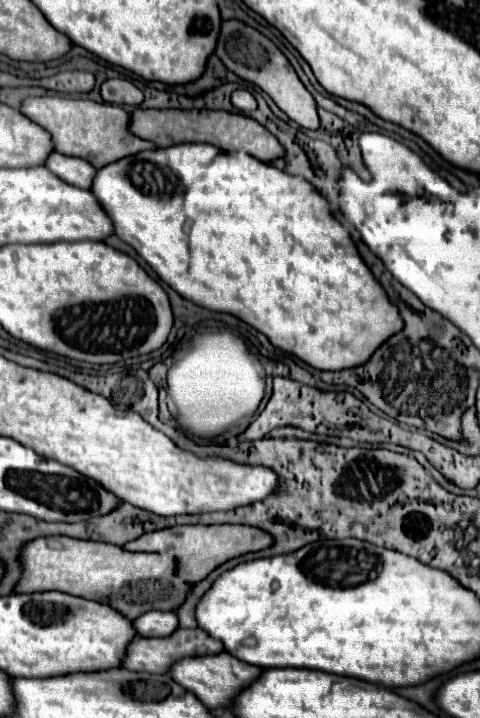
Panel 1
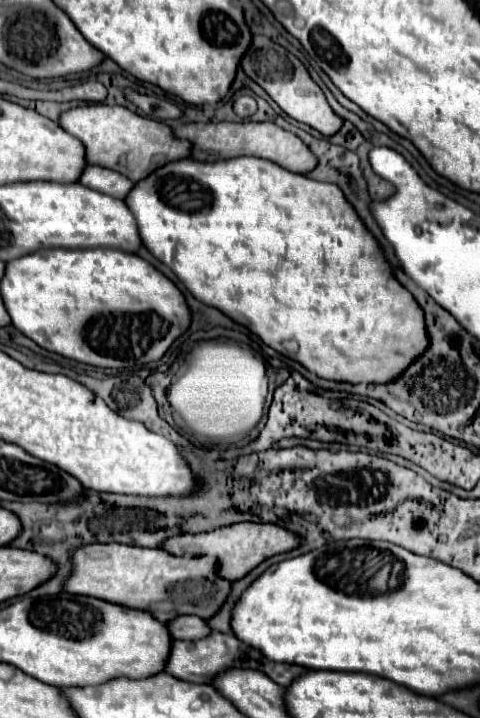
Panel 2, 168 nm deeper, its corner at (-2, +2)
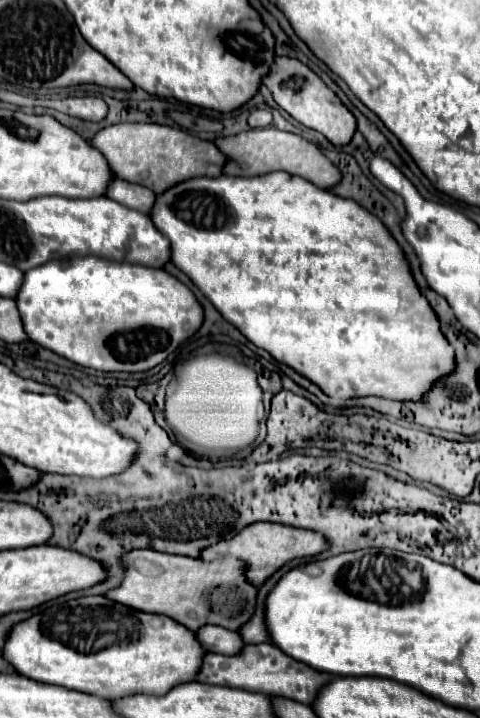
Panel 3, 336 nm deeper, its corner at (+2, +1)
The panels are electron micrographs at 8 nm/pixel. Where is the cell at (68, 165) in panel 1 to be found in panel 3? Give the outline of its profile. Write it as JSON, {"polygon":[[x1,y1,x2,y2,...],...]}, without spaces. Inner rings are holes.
{"polygon":[[115,179,109,185,107,197,127,205,129,209,135,209,135,211,141,211,141,213,149,215,149,211,155,205,155,197,157,195,151,189,143,187,143,185,133,185,133,183,127,183,123,179]]}

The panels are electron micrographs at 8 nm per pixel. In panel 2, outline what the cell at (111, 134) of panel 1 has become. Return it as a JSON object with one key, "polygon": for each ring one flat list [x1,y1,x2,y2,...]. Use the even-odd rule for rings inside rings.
{"polygon":[[103,102,83,104,61,112,59,126,67,130,71,136,79,138,85,146,87,162,95,162,97,166,107,166,117,170,131,182,155,170,155,166,163,166,163,162,173,162,175,158,187,158,189,148,187,142,179,142,171,138,171,128,153,118,143,118,125,106,107,106]]}

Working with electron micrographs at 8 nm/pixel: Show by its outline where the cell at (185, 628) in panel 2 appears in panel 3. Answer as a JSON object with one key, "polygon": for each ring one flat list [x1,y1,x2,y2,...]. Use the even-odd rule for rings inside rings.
{"polygon":[[203,627,203,631,197,633,197,639,207,651,221,655,237,655,237,651,245,647,241,635,227,631,225,627]]}

